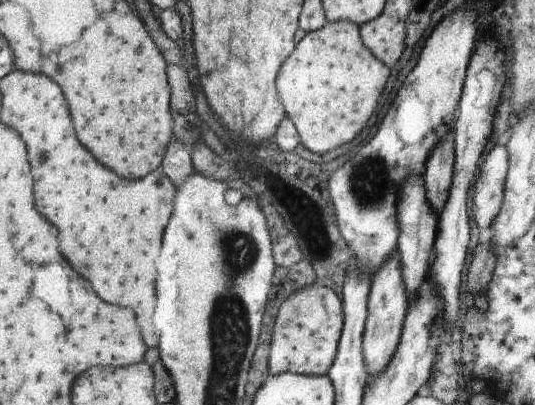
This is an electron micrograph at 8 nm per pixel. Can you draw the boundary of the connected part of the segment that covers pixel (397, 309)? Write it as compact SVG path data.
M397 252L383 265L382 269L379 269L377 274L374 274L370 289L370 318L365 327L362 353L365 367L371 378L377 378L382 372L386 371L387 365L390 364L395 351L398 349L410 308L402 277L401 261Z

